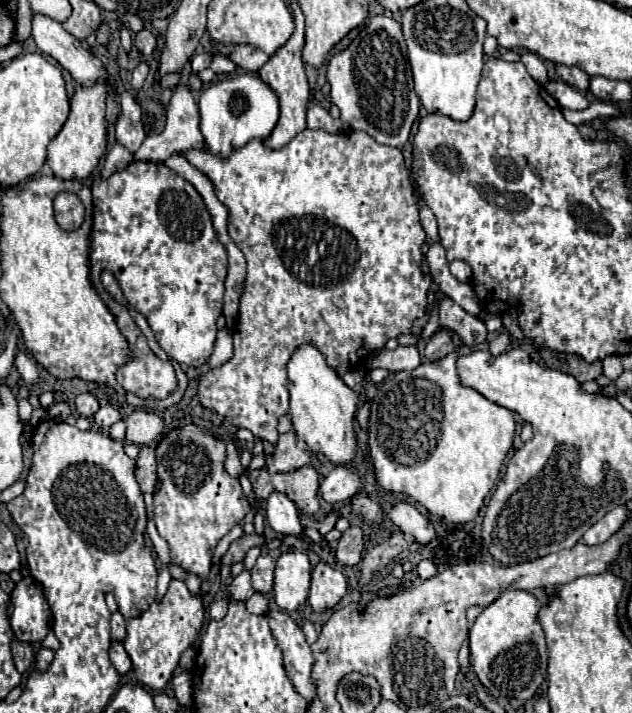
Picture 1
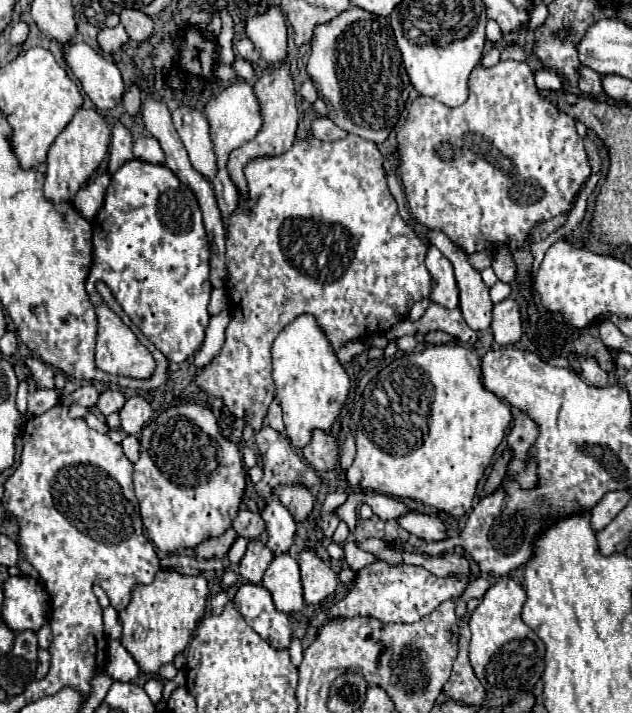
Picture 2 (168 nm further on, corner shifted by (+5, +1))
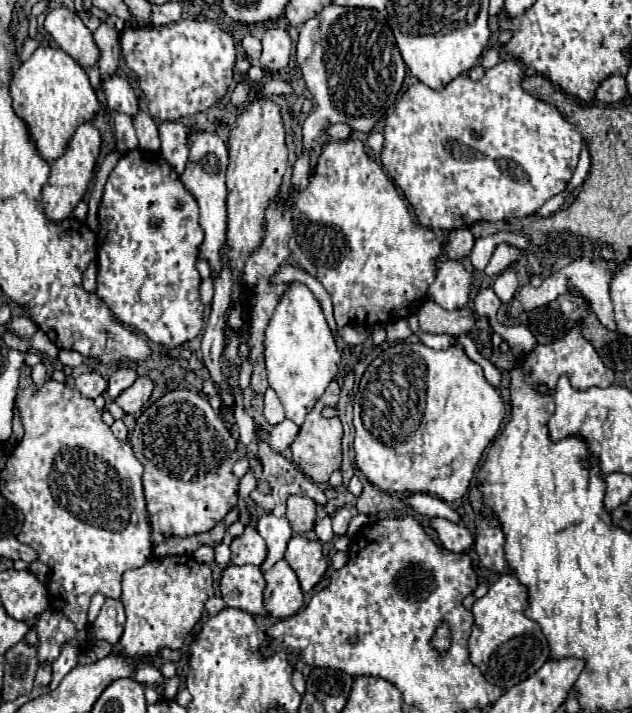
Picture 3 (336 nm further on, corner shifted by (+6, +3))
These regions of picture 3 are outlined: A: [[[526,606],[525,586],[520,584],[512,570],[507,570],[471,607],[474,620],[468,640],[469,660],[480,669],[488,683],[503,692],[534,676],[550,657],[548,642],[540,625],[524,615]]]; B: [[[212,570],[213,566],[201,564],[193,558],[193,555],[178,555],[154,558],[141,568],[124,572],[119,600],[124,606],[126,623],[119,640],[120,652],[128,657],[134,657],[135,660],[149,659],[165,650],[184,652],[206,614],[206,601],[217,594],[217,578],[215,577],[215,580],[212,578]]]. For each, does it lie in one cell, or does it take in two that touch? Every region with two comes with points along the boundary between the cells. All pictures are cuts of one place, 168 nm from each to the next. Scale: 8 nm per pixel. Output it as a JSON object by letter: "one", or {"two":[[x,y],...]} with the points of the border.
{"A":"one","B":"one"}

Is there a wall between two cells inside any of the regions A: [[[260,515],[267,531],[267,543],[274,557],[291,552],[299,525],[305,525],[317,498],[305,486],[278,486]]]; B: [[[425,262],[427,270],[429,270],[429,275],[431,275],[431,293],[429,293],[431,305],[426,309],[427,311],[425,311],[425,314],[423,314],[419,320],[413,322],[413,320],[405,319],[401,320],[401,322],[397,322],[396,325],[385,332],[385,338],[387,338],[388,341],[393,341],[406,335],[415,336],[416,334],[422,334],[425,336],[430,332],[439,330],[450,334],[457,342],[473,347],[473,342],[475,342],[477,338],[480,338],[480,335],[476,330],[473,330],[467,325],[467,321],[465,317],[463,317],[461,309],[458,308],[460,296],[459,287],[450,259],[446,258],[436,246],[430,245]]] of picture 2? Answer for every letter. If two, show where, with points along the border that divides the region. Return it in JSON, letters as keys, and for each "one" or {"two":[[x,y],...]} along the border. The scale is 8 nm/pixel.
{"A":{"two":[[274,496],[287,510],[299,524]]},"B":{"two":[[431,303],[434,301],[445,307],[457,308]]}}

